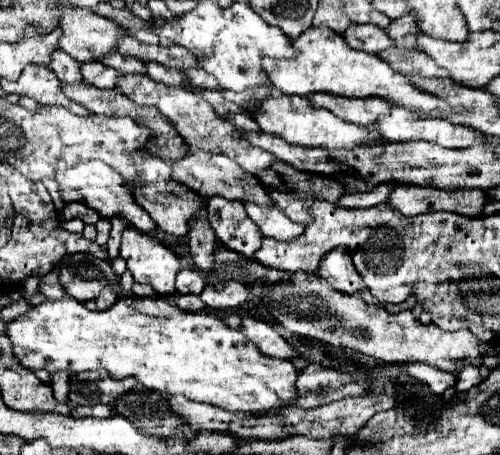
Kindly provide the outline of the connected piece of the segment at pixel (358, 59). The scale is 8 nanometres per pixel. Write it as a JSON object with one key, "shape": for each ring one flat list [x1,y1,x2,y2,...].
{"shape":[[325,25,311,27,309,31,301,33,301,37,293,39,293,49,297,49,299,53,293,59,265,57,263,61,265,75,269,77,271,85,277,87,281,93,307,97,311,93,323,91,323,93,333,93,343,97,381,97,381,99,393,101,397,107,405,107,411,111,441,109,441,111,453,113,453,109,445,101,419,91,407,77,393,71,377,55,351,49,339,33,333,33,333,29,325,29]]}

